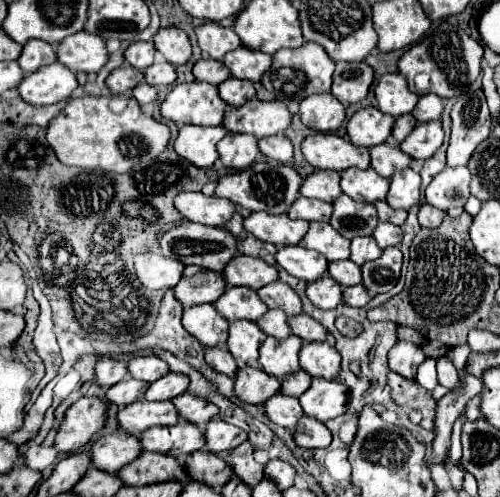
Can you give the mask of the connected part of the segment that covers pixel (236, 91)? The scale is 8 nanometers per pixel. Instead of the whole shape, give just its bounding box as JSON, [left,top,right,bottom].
[218,77,254,103]

